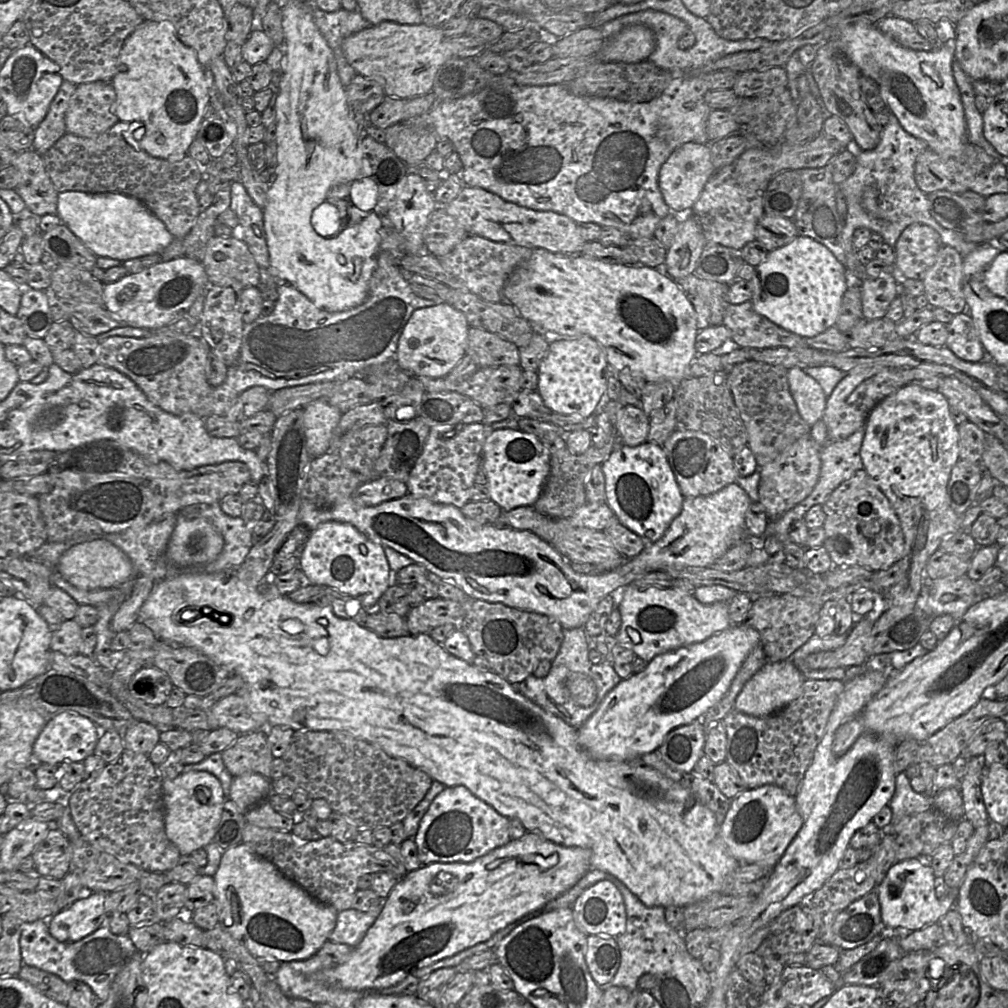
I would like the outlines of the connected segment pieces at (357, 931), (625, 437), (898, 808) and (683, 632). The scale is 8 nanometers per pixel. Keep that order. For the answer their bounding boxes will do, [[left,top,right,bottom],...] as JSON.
[[328,899,384,947],[615,406,650,447],[888,772,934,817],[588,585,733,663]]

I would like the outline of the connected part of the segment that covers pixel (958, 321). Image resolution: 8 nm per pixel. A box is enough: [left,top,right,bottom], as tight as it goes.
[945,312,986,362]

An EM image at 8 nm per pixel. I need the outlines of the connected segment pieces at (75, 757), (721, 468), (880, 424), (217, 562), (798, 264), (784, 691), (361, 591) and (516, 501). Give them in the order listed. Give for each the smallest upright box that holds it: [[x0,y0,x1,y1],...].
[[32,712,101,765],[662,429,739,498],[860,384,962,609],[191,503,254,573],[752,235,852,338],[734,659,805,717],[298,522,394,610],[481,429,551,511]]

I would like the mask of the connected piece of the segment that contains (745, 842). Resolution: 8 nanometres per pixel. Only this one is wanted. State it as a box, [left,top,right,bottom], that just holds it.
[719,785,803,868]

